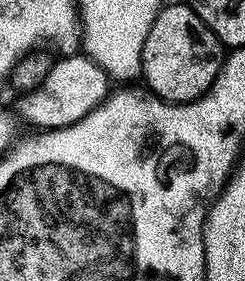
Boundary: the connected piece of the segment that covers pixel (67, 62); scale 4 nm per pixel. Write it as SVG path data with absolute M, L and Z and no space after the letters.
M84 52L60 58L44 74L44 79L20 102L21 123L29 122L40 132L61 130L63 126L82 120L91 110L104 103L110 93L110 77Z

